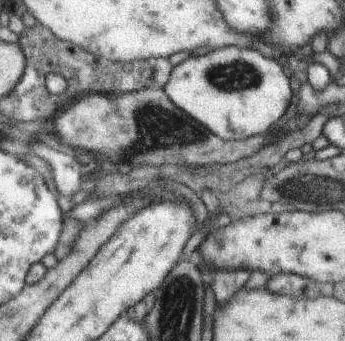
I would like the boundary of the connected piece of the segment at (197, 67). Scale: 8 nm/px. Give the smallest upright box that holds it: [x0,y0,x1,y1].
[161,45,291,141]

